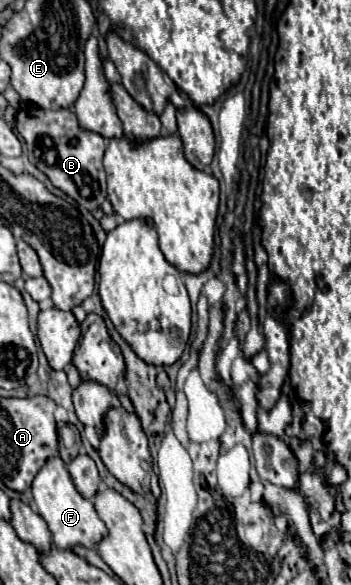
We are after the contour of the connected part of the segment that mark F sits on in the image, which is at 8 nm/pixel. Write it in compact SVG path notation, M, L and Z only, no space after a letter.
M60 457L48 459L48 463L40 469L36 479L32 481L32 495L38 509L38 515L48 523L48 529L52 533L52 541L60 549L72 549L76 545L84 545L88 549L98 549L98 543L106 539L108 529L98 517L94 503L84 499L76 487L70 481L70 475L66 471L66 465Z

